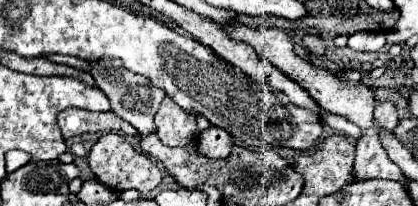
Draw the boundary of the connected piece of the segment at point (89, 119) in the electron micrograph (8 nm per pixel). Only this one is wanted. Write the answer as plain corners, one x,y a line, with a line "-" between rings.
67,108
57,114
57,124
61,126
65,140
85,132
123,132
125,136
137,136
137,130
113,112
93,114
81,108

